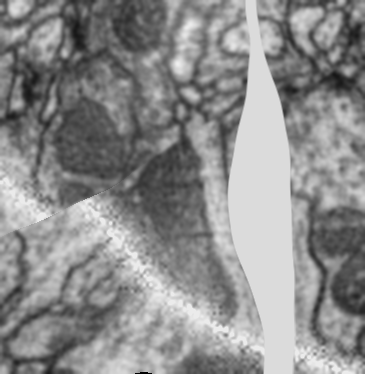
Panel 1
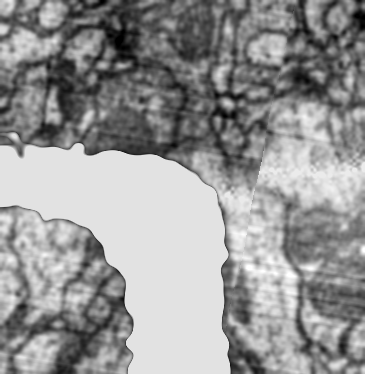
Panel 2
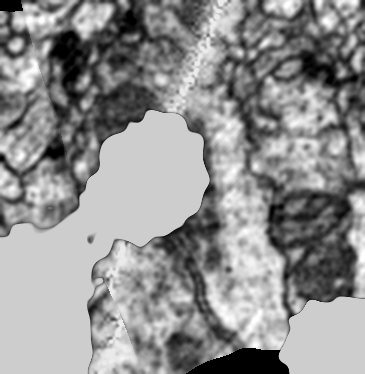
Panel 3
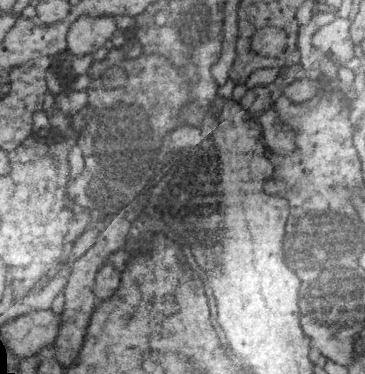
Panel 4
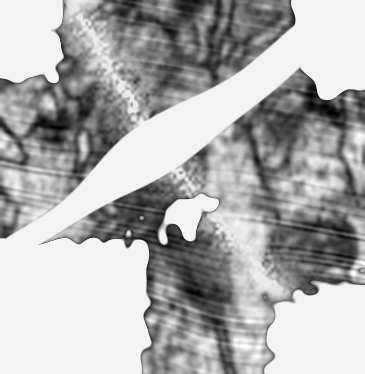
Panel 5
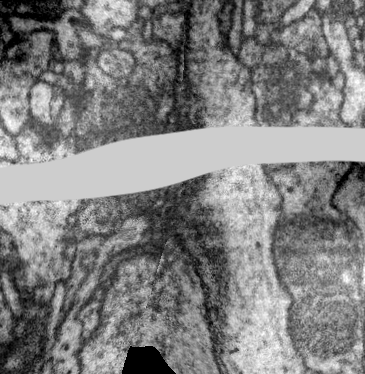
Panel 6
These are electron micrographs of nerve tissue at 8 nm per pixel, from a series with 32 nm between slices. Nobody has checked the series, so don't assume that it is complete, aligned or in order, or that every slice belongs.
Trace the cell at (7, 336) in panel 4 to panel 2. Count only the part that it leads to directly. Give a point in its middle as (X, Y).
(42, 356)

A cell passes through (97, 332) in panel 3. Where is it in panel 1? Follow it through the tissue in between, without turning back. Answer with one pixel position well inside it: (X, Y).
(102, 299)

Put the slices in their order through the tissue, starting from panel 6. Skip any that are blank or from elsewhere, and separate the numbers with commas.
6, 5, 4, 3, 2, 1

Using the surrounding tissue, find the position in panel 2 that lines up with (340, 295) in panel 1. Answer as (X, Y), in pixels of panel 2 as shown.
(318, 299)

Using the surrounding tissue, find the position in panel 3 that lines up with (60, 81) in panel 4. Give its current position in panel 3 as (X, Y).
(64, 62)

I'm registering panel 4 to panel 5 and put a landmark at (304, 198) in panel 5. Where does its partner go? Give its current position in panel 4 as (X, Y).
(314, 184)

